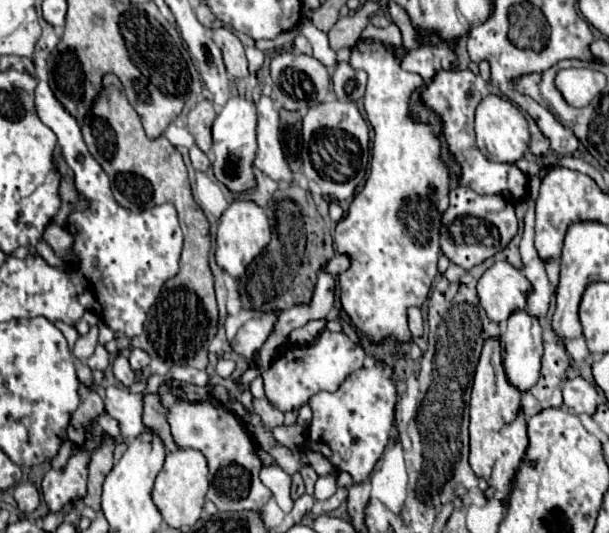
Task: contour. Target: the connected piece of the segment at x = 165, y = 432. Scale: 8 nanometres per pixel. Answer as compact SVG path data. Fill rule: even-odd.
M145 401L143 407L143 419L145 419L145 427L147 429L155 429L155 433L159 433L159 437L163 437L163 443L169 451L177 449L177 443L171 435L171 427L167 421L167 407L161 401Z

